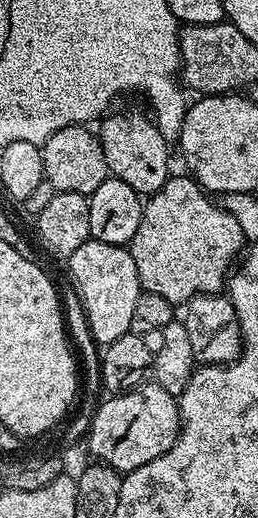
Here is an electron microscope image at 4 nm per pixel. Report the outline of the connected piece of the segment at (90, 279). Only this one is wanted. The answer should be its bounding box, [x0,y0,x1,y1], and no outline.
[68,240,144,348]

